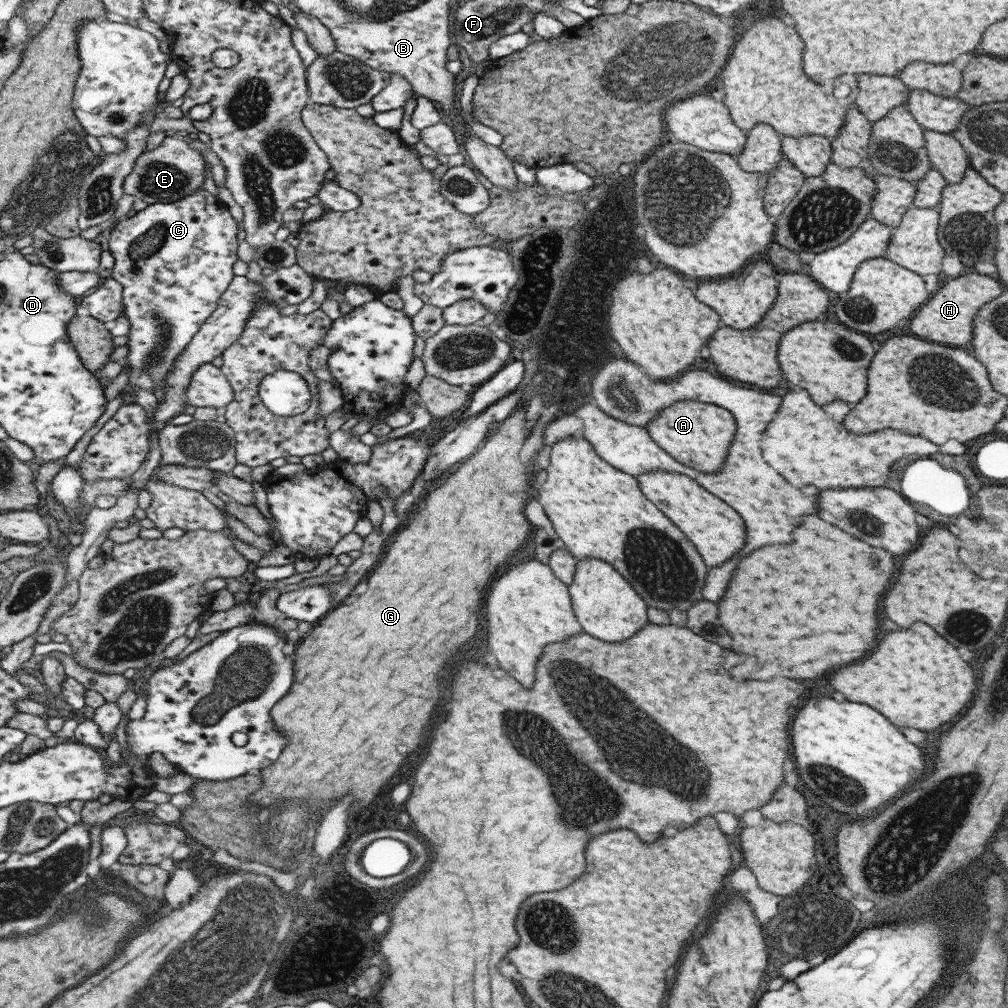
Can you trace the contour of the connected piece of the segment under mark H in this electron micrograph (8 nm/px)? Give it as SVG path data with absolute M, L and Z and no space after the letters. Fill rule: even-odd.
M965 271L957 278L942 278L940 288L927 300L917 307L915 314L908 320L908 327L919 338L941 342L941 344L955 344L963 346L971 340L971 318L985 302L993 300L1001 294L999 282L987 276L979 276L975 272Z

